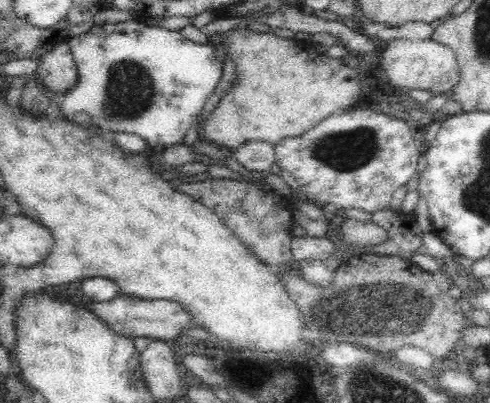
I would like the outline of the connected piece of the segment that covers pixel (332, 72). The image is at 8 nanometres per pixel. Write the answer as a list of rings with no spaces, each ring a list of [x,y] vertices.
[[[234,28],[218,35],[208,35],[208,43],[214,46],[219,42],[226,47],[226,58],[236,64],[234,86],[222,96],[216,110],[206,119],[201,138],[220,147],[232,150],[250,141],[264,141],[272,145],[281,140],[300,136],[314,128],[321,120],[331,114],[346,111],[358,102],[360,80],[358,68],[346,65],[337,58],[326,57],[323,50],[316,50],[311,41],[280,38],[273,34],[261,34],[247,28]]]

